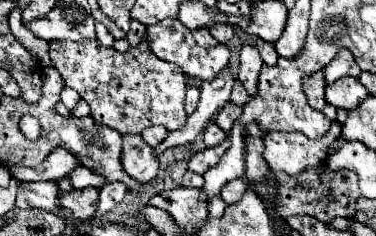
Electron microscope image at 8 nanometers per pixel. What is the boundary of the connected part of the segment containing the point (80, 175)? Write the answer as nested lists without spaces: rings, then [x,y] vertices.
[[[82,165],[78,169],[74,169],[74,173],[70,173],[70,177],[66,177],[66,179],[70,179],[74,189],[84,189],[84,187],[98,187],[100,189],[106,183],[100,175],[92,173],[90,169],[86,169]]]

